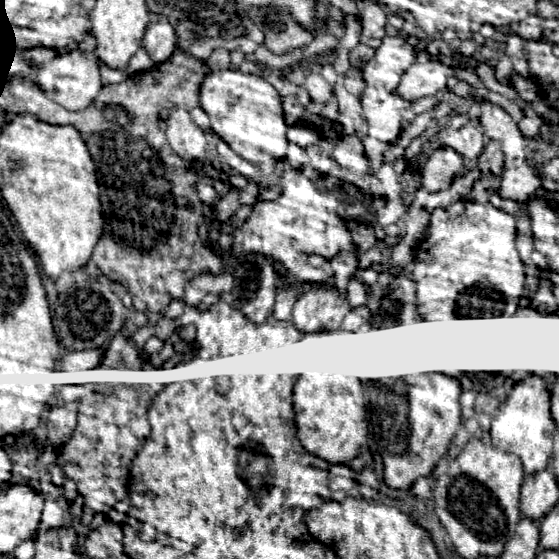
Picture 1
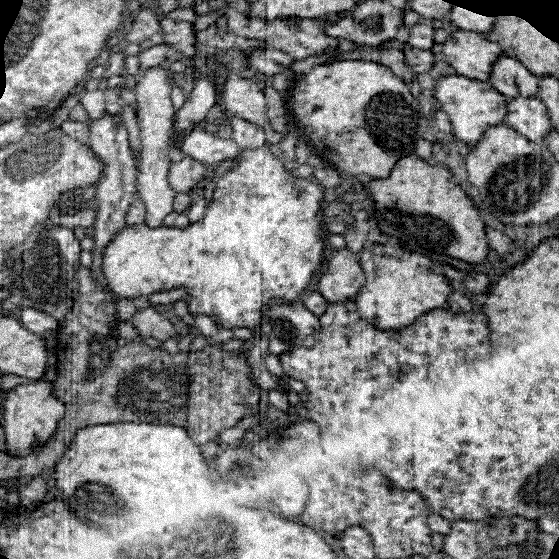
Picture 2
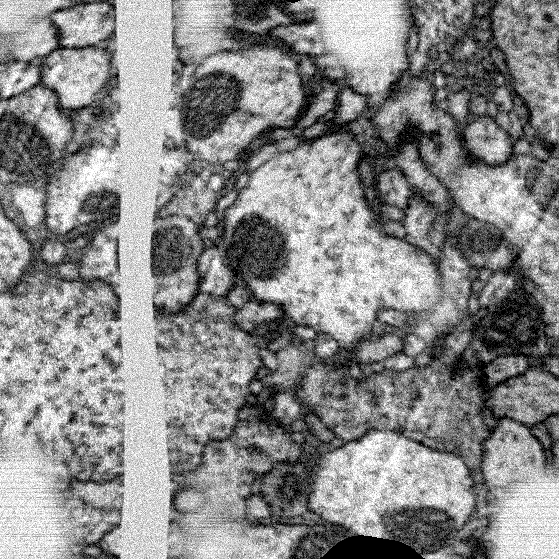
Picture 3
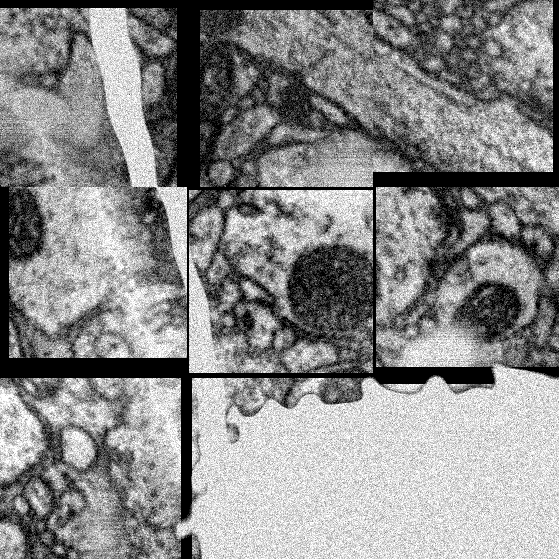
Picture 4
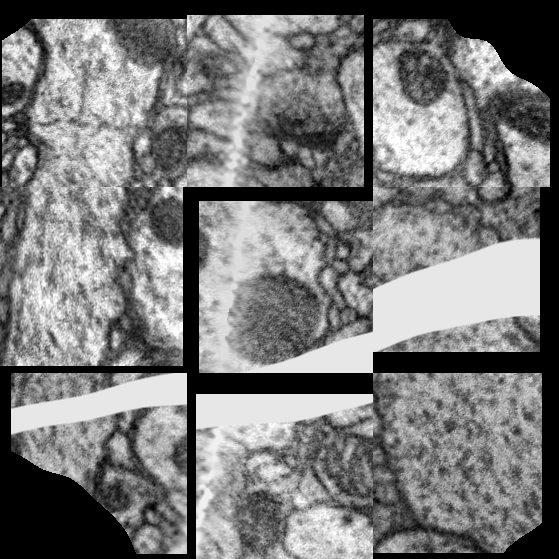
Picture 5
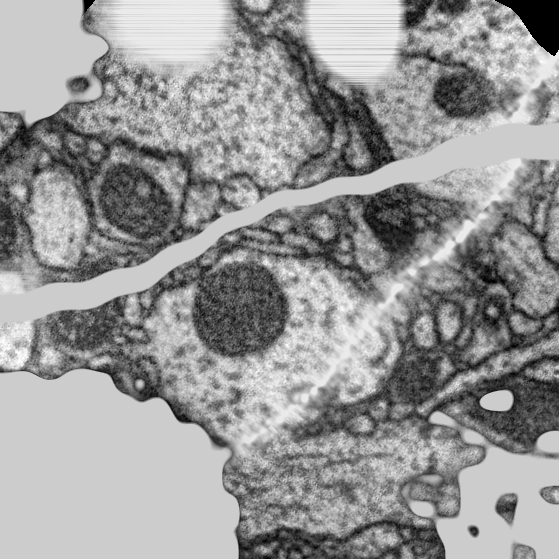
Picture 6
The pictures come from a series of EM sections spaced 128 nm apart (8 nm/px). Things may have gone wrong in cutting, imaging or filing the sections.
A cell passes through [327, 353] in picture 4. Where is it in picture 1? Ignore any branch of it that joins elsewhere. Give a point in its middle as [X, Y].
[317, 310]

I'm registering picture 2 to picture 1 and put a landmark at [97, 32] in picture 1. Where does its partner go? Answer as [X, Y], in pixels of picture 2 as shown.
[0, 367]

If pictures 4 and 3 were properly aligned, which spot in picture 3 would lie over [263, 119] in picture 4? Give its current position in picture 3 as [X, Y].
[453, 290]

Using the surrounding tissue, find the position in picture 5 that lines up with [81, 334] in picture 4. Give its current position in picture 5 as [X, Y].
[432, 178]

